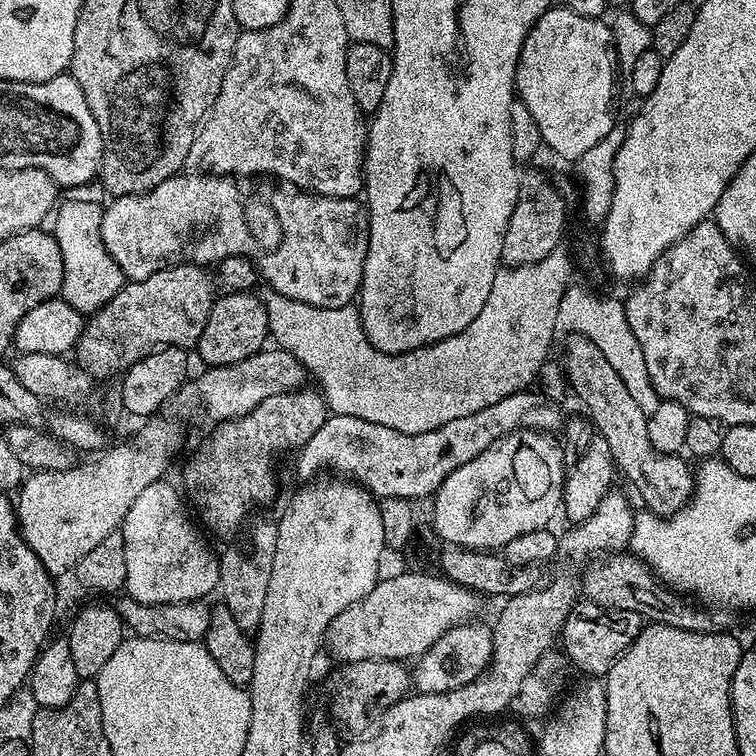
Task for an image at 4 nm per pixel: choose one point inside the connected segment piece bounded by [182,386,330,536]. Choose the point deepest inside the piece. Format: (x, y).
(232, 475)

